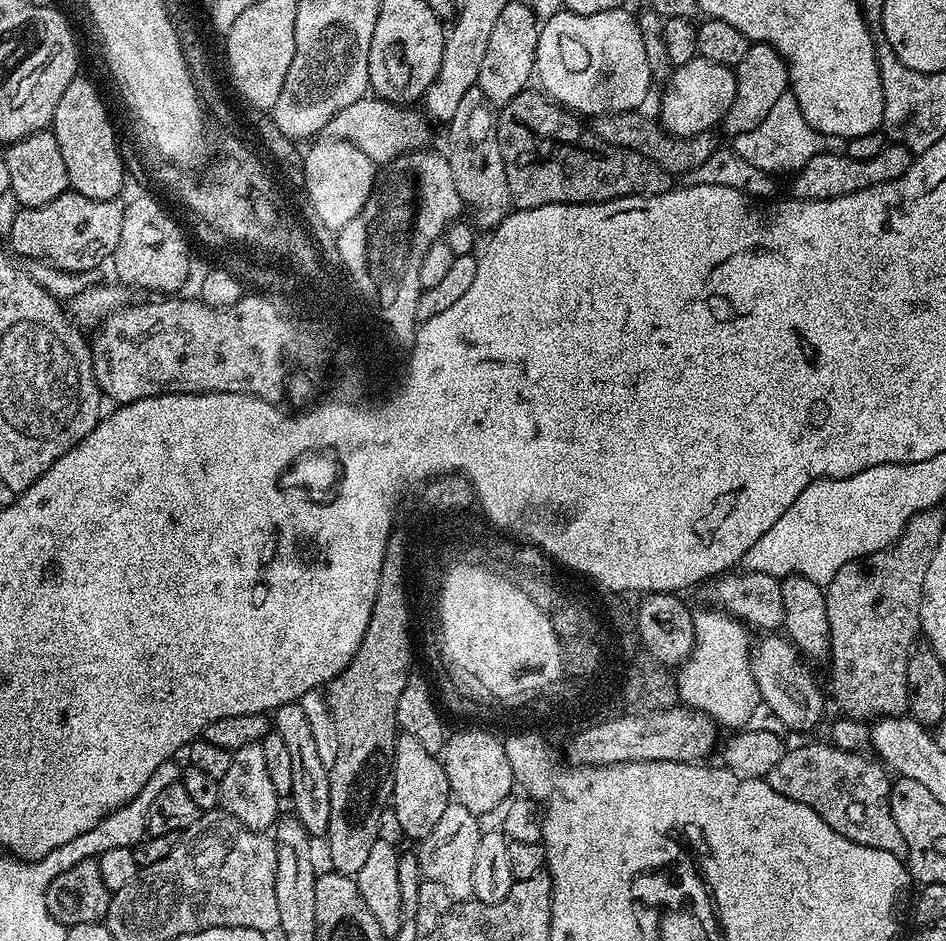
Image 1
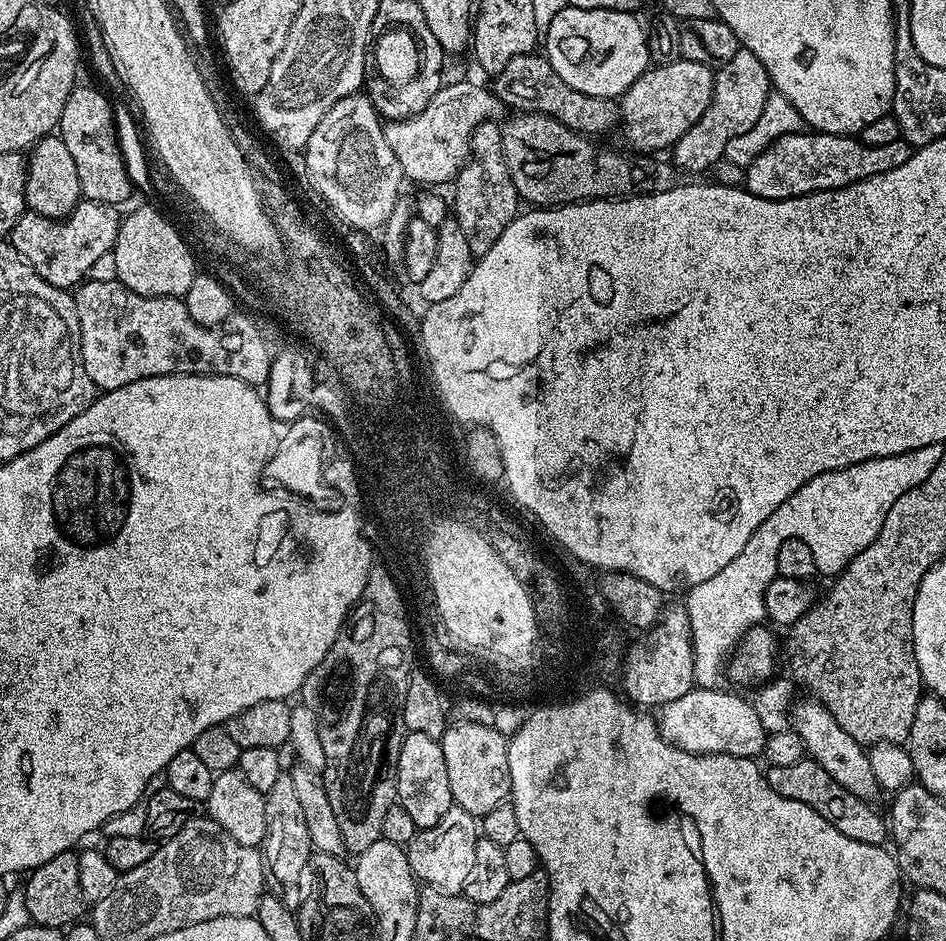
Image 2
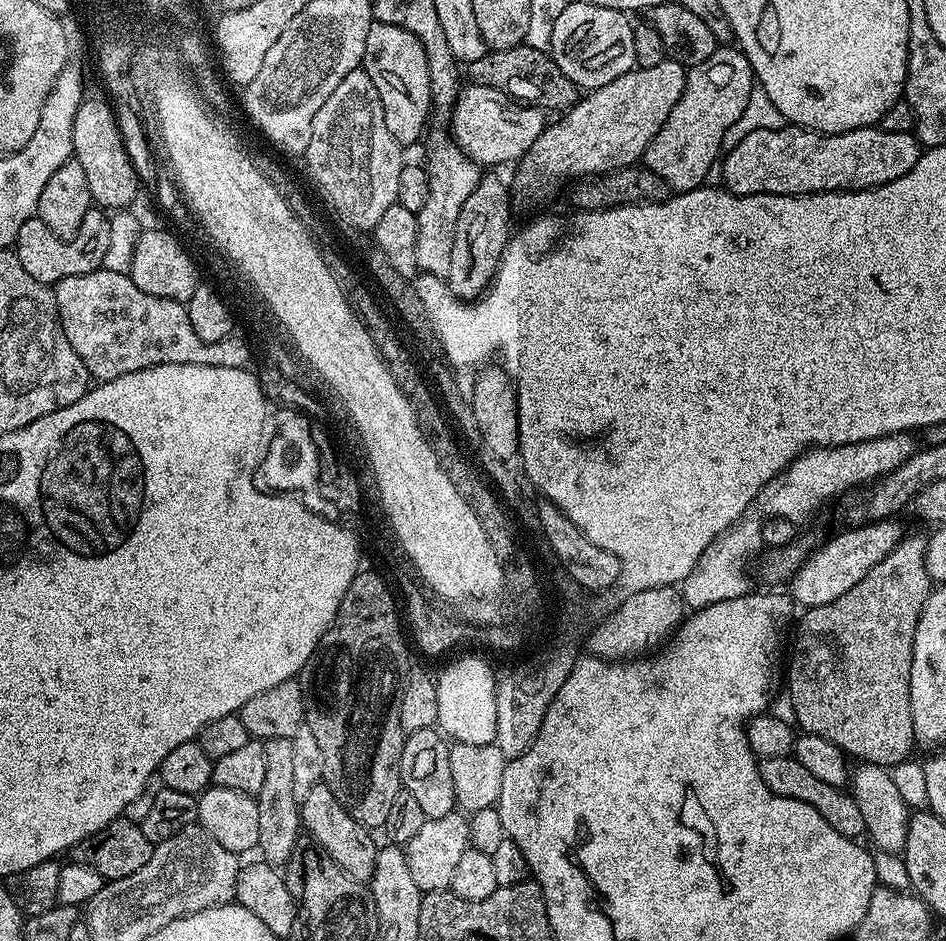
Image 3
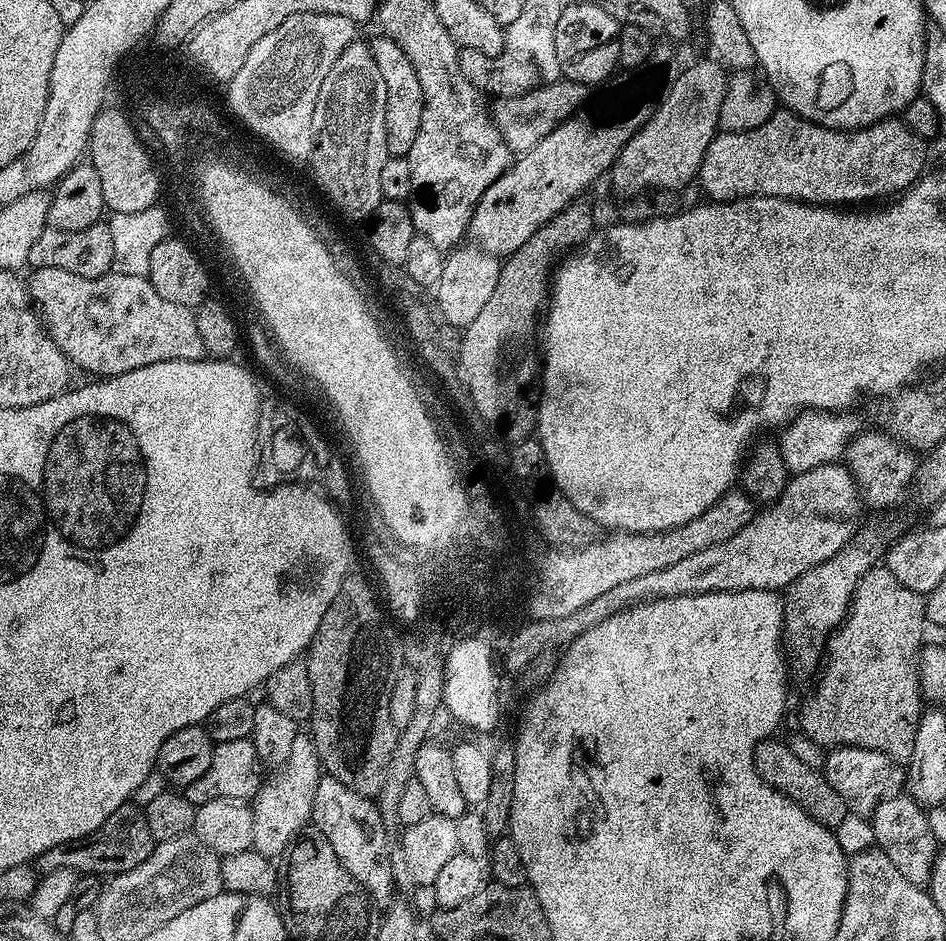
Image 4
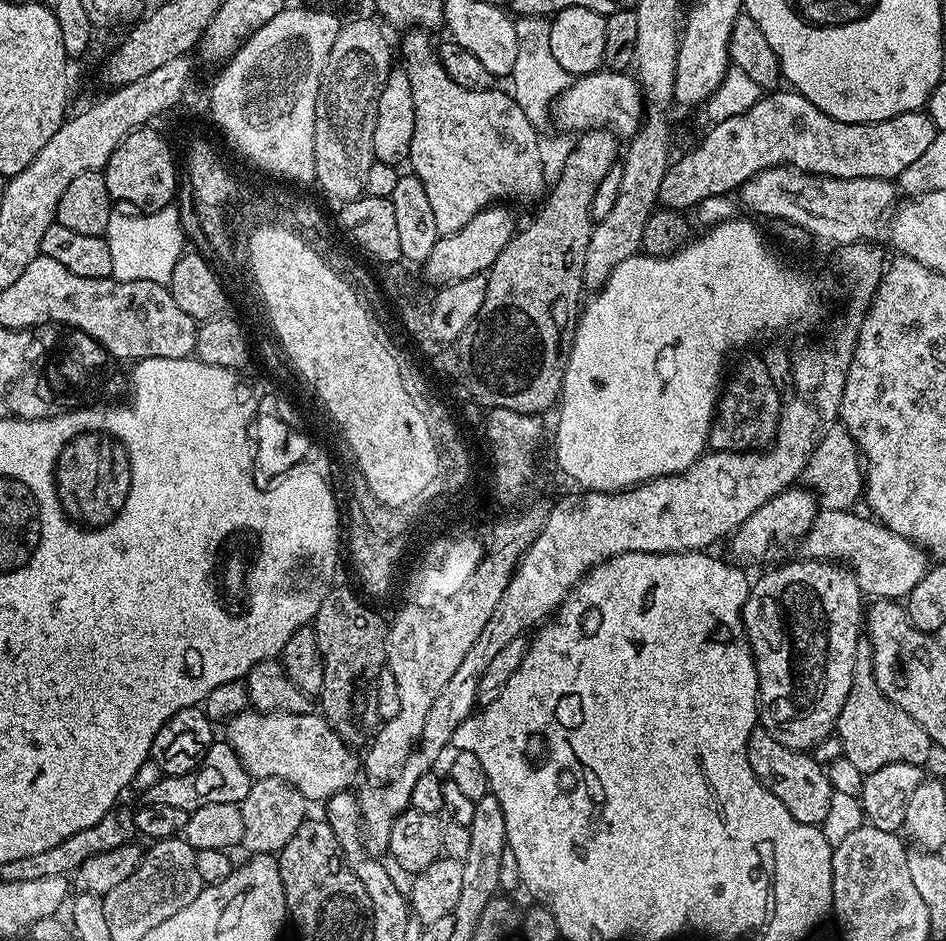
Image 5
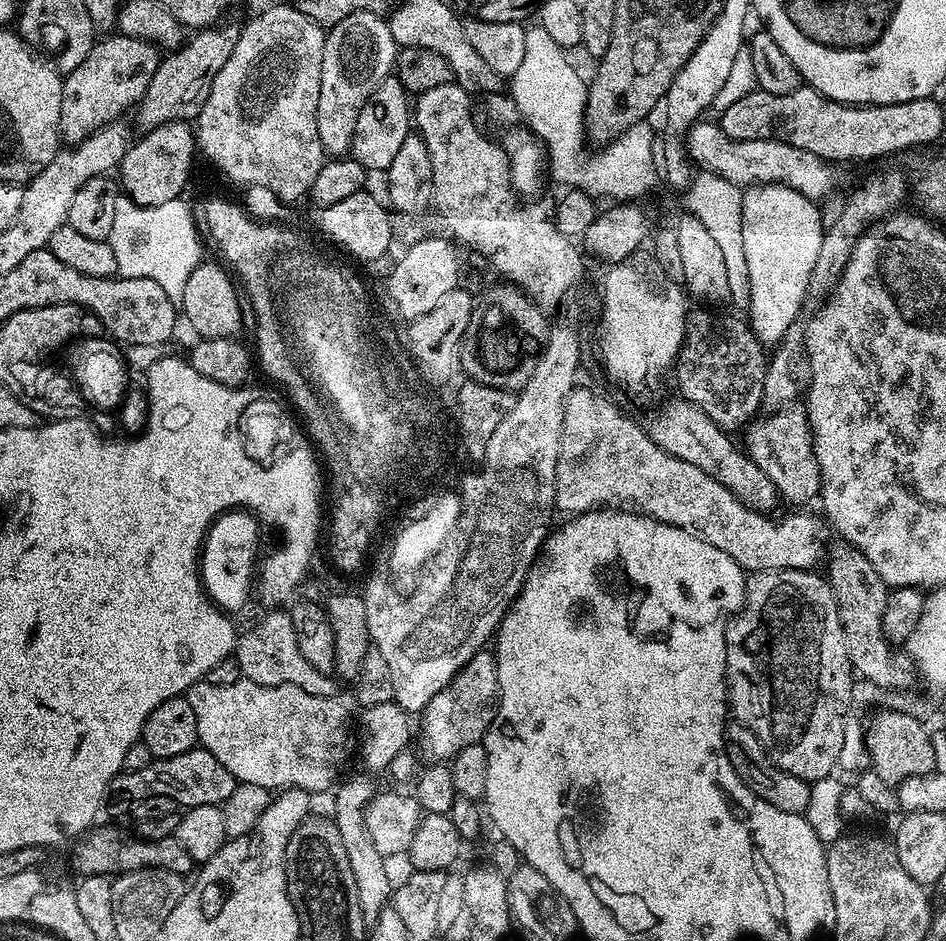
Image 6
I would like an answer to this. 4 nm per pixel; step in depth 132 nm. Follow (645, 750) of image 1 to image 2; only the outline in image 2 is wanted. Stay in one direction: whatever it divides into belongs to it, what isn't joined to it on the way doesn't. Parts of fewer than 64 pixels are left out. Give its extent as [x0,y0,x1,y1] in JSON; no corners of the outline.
[655,686,769,758]

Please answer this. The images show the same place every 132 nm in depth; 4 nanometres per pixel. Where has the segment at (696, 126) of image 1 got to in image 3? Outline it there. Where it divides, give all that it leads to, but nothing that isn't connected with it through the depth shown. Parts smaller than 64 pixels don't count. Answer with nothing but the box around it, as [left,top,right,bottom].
[516,58,687,196]

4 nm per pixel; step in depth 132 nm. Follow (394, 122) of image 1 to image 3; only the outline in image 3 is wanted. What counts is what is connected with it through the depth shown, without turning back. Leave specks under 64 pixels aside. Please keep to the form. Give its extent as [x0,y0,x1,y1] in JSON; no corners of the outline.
[450,82,546,166]

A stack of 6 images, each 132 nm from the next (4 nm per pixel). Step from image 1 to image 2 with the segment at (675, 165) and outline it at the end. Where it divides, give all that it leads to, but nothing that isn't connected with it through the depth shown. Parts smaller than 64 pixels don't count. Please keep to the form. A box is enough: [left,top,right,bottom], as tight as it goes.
[490,55,620,138]

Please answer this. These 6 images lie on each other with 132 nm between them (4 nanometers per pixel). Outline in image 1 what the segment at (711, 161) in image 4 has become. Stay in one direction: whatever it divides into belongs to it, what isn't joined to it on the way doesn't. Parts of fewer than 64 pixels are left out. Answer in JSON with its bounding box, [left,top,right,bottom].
[791,143,913,200]

